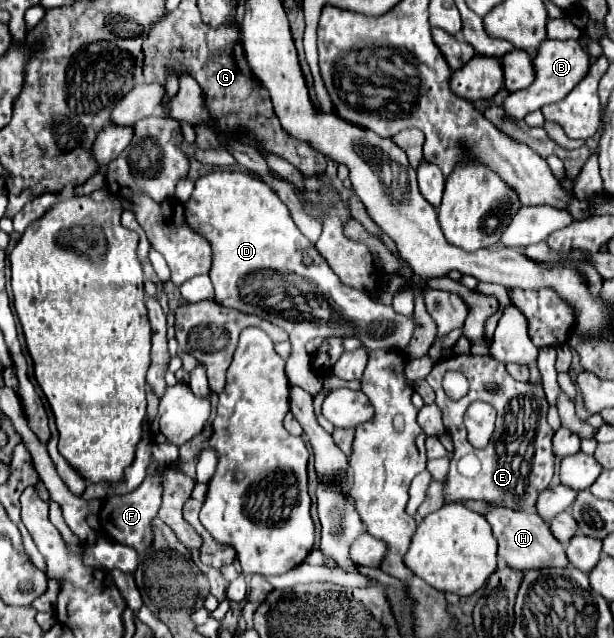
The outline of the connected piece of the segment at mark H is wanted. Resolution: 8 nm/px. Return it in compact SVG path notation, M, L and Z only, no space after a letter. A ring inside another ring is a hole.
M492 507L490 513L486 515L486 521L492 525L494 537L498 541L498 555L506 561L510 569L526 573L530 569L546 569L546 565L570 567L570 561L566 557L566 547L552 537L548 523L542 517L538 517L538 513Z

